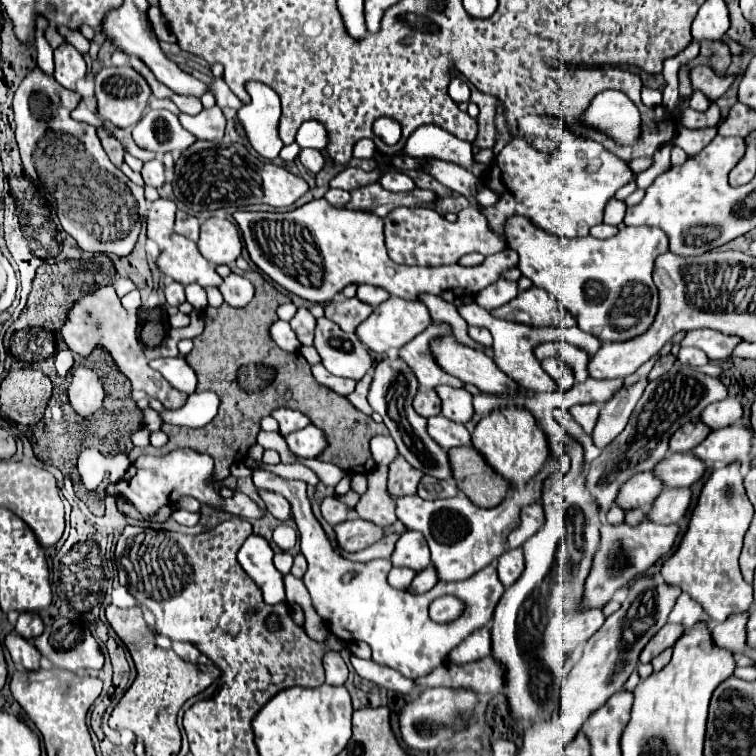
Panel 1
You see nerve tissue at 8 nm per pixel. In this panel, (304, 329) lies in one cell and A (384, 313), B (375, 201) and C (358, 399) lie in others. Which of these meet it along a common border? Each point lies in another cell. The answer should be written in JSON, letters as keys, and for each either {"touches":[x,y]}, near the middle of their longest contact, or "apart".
{"A":"apart","B":"apart","C":"apart"}

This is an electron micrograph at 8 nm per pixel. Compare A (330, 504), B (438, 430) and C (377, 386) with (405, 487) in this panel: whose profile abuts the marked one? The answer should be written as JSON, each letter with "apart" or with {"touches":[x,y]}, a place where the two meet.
{"A":"apart","B":"apart","C":{"touches":[410,464]}}

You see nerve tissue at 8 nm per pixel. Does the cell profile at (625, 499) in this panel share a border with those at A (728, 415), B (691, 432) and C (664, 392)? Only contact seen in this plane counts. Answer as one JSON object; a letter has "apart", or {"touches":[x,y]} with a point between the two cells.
{"A":"apart","B":"apart","C":{"touches":[627,480]}}

